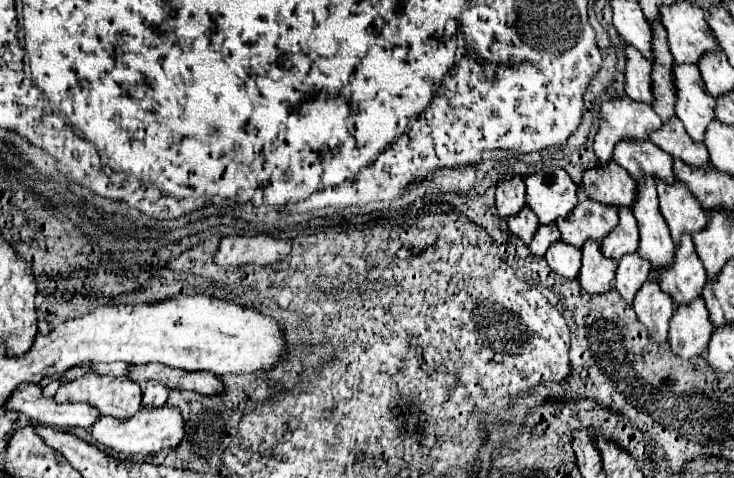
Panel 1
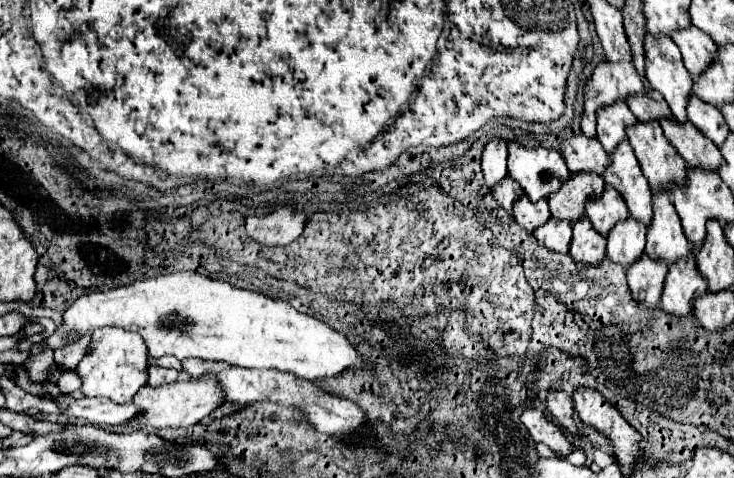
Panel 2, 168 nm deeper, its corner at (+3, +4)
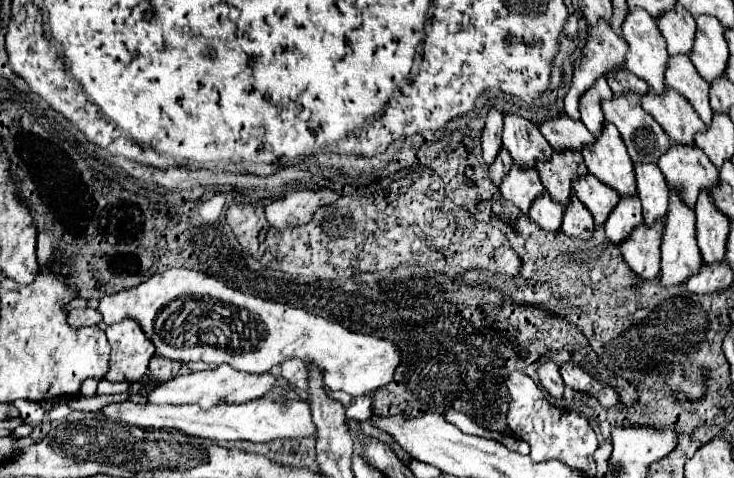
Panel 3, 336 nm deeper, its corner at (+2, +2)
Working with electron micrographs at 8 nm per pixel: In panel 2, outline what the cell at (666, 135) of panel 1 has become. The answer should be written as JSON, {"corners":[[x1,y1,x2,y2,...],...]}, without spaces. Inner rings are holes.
{"corners":[[643,89,637,95,625,97,625,103,639,121,653,121,659,117,671,117,671,111,667,109,663,95,655,89]]}

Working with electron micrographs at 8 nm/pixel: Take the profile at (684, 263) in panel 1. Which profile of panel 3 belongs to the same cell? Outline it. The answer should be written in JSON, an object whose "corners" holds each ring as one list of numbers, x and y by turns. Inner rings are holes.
{"corners":[[636,163,636,185,638,185,638,199,642,201,644,223,648,227,656,223,664,223,668,215,670,189,658,165,656,163]]}

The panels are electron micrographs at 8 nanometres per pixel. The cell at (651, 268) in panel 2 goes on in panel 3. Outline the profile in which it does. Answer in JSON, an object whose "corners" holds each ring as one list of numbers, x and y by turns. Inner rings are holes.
{"corners":[[642,225,632,231,632,235,620,245,622,257,628,267,644,281,652,281,660,275,660,243,662,243,662,225,652,229]]}

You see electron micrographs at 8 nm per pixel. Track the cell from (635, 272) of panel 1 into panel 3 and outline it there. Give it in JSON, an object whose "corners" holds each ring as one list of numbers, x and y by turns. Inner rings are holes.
{"corners":[[622,197,620,203,610,213,608,221,604,223,604,229,606,229,606,237,618,245,618,243,624,243,624,239,628,239,628,235,640,225,644,225,640,199]]}

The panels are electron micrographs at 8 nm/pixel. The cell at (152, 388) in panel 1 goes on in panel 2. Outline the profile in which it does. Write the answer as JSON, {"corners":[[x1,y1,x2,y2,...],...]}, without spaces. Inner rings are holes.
{"corners":[[151,365,149,367,149,385,165,385,165,383,171,383,171,381,177,381,179,377,179,371,175,369,165,369,165,367,159,367,159,365]]}

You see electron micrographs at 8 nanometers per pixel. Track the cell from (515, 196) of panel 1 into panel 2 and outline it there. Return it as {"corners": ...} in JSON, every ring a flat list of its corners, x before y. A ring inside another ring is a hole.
{"corners":[[495,137,485,145,481,167,489,187,499,183,507,175,507,141,505,139]]}

